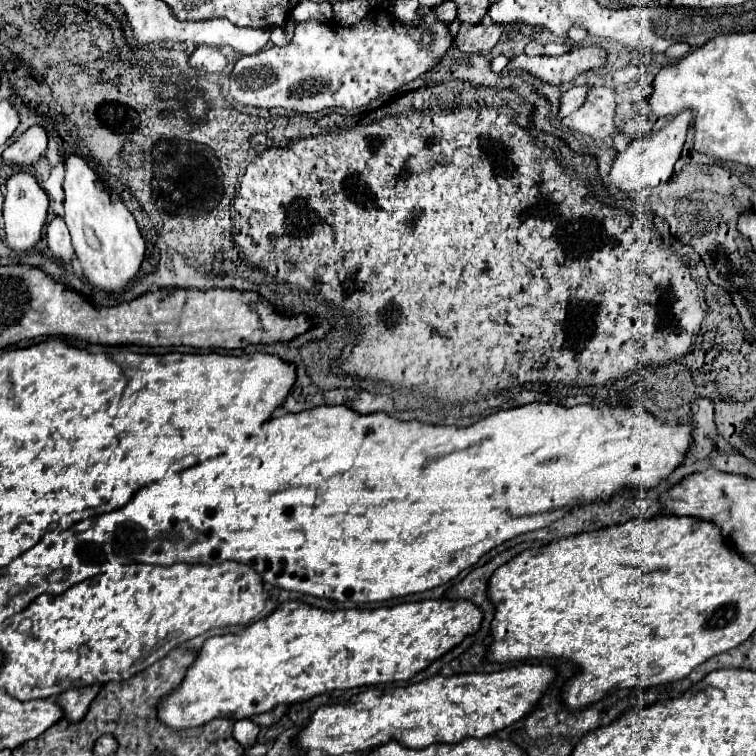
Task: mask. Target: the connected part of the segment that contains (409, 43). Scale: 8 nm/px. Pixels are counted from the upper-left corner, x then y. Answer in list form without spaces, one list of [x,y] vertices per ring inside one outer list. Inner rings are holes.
[[[374,7],[360,23],[356,25],[338,25],[336,21],[304,21],[300,27],[296,27],[296,35],[290,41],[288,47],[270,47],[256,55],[242,55],[232,73],[230,73],[230,95],[234,101],[250,107],[284,107],[294,109],[300,113],[314,113],[322,111],[326,107],[362,107],[368,105],[372,99],[384,93],[392,93],[400,89],[404,83],[416,79],[418,75],[426,73],[436,65],[436,61],[446,53],[446,49],[452,43],[452,37],[448,35],[448,27],[440,23],[434,17],[434,11],[428,7],[420,9],[424,13],[424,19],[418,27],[404,27],[400,25],[392,13],[388,13],[382,7]],[[424,31],[434,31],[434,43],[426,49],[420,45],[420,35]]]

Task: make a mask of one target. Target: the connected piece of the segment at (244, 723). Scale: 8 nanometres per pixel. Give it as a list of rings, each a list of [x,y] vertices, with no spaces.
[[[250,719],[237,720],[233,726],[232,737],[246,749],[256,743],[259,731],[260,727]]]

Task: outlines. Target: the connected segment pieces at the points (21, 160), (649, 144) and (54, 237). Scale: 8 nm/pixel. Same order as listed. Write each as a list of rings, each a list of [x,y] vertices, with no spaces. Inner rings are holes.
[[[40,125],[30,127],[22,133],[4,153],[2,161],[6,165],[34,165],[46,151],[46,131]]]
[[[684,111],[678,117],[674,117],[666,127],[662,127],[652,137],[634,139],[624,153],[618,153],[614,159],[614,165],[610,169],[610,183],[616,185],[622,191],[638,191],[638,189],[652,189],[662,183],[666,183],[672,177],[674,163],[680,157],[682,145],[686,141],[686,131],[692,121],[692,113]]]
[[[62,217],[52,219],[52,223],[46,229],[46,239],[48,239],[48,249],[52,251],[52,257],[58,259],[60,265],[68,265],[74,257],[74,249],[70,243],[70,233]]]

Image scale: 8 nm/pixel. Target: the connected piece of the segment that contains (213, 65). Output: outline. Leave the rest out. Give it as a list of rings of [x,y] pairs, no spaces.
[[[200,45],[190,55],[190,67],[202,69],[204,73],[220,73],[226,67],[226,57],[214,45]]]

